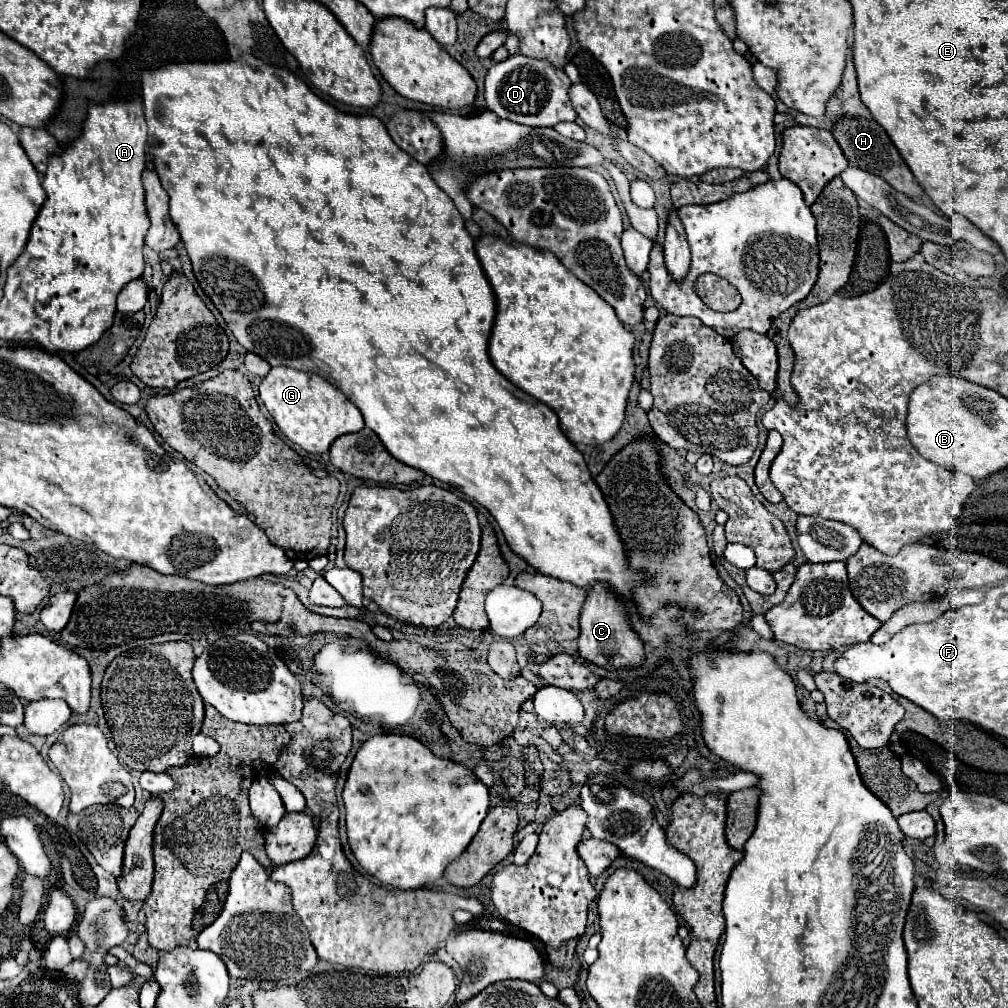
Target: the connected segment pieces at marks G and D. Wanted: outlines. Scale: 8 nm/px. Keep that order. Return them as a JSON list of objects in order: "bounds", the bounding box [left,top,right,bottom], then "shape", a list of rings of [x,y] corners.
[{"bounds":[259,367,363,455],"shape":[[[273,367],[259,385],[259,397],[283,435],[307,453],[323,455],[337,437],[363,429],[361,411],[351,401],[347,401],[339,389],[313,373]]]},{"bounds":[485,53,577,127],"shape":[[[515,53],[509,59],[495,63],[487,71],[485,103],[487,109],[491,109],[503,119],[523,123],[529,127],[553,127],[561,121],[575,121],[577,117],[567,97],[569,85],[569,77],[549,61]]]}]

